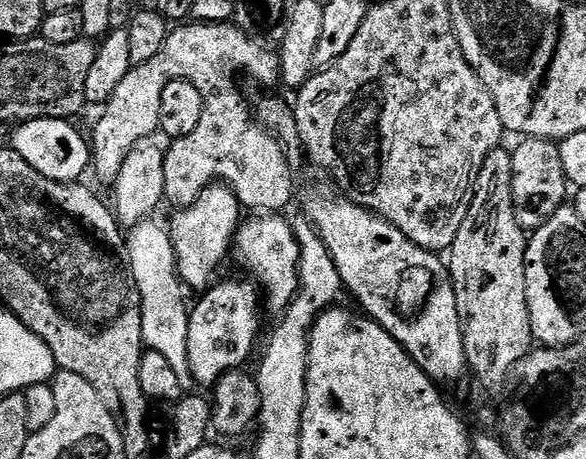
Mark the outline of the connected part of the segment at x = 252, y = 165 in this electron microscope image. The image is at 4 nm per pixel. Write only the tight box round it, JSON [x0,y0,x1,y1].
[89,23,295,215]

